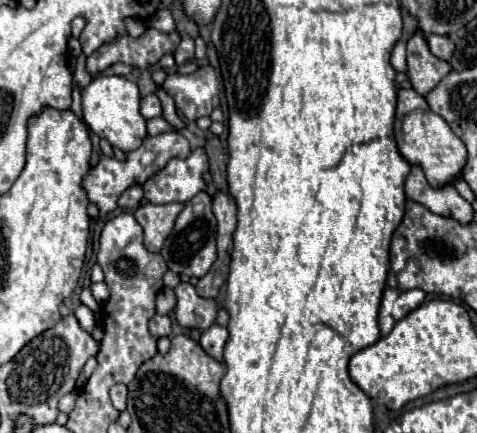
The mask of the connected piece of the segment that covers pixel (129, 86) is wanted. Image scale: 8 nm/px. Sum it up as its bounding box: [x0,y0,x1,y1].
[81,75,147,151]

